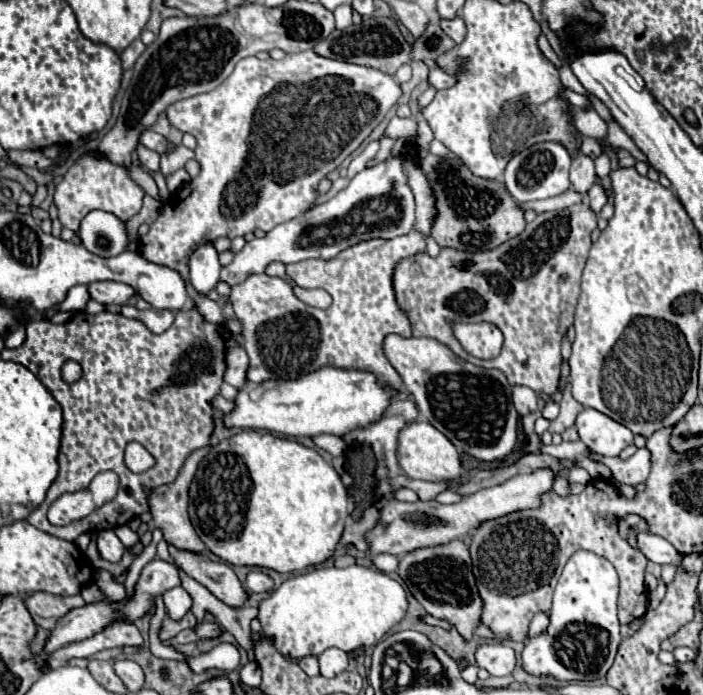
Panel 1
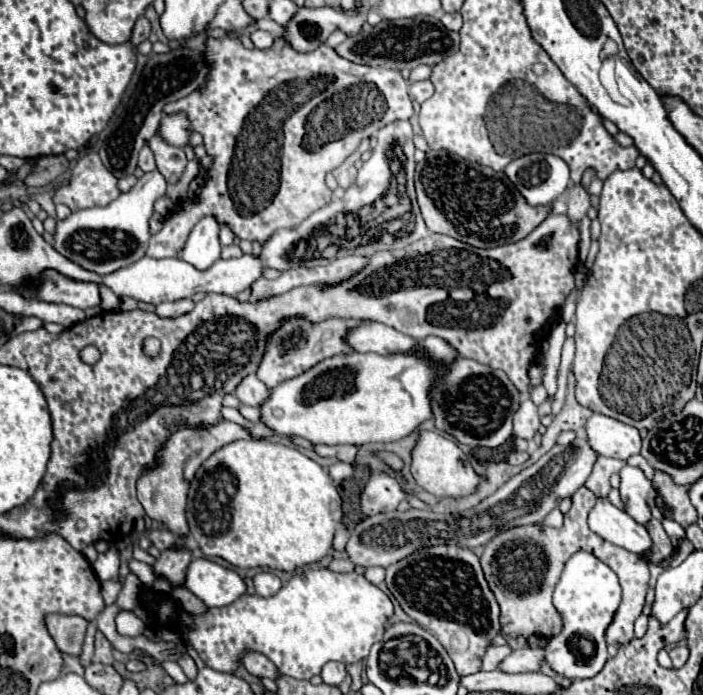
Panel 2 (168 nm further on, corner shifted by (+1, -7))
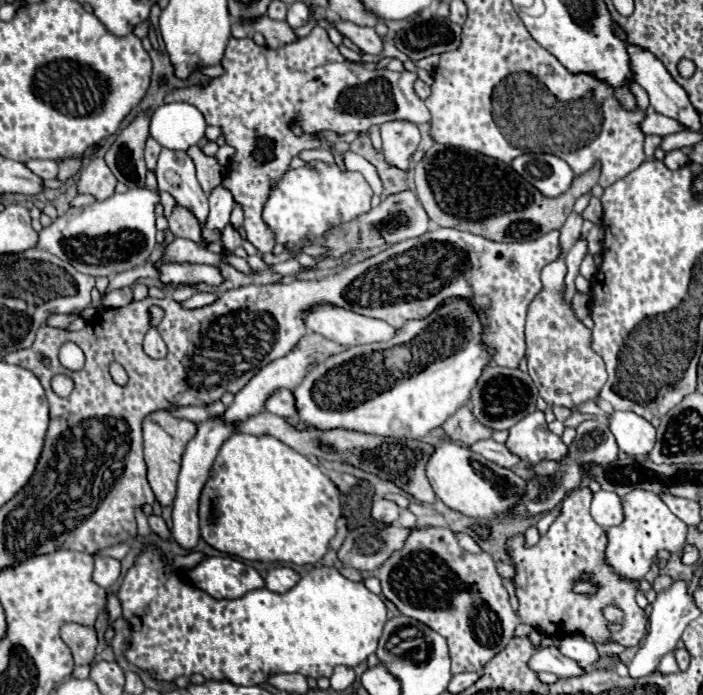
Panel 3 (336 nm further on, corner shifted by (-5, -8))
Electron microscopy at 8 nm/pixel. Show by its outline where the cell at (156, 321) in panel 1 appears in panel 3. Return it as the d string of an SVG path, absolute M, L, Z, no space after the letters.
M196 293L194 297L182 301L180 305L182 305L182 307L188 307L188 309L196 309L196 307L210 305L212 301L216 301L216 295L214 295L214 293Z

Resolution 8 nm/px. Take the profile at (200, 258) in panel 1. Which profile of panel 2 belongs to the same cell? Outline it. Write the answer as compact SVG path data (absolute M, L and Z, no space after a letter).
M204 216L190 232L186 246L182 248L182 260L190 262L198 270L210 268L220 258L220 242L218 242L220 224L214 216Z

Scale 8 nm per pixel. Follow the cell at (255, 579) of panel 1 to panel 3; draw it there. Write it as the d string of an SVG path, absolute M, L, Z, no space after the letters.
M274 567L268 571L266 575L266 589L274 591L274 593L286 593L288 589L292 589L298 583L298 573L288 569L288 567Z

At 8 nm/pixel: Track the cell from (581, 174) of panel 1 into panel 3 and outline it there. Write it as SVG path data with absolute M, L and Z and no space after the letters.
M570 213L564 227L560 229L560 245L562 255L554 263L546 265L542 271L544 289L538 293L536 301L532 301L528 309L526 321L526 355L528 355L528 373L534 379L542 399L548 405L574 407L582 401L590 401L598 397L598 391L606 383L604 361L590 349L592 333L580 321L574 319L570 305L562 301L564 291L564 275L566 251L578 241L584 217L580 213Z

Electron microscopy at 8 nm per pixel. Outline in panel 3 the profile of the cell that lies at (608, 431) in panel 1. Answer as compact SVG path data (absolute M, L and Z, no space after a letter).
M614 411L610 415L608 427L616 437L620 451L630 457L642 457L654 447L656 441L654 427L636 413Z

